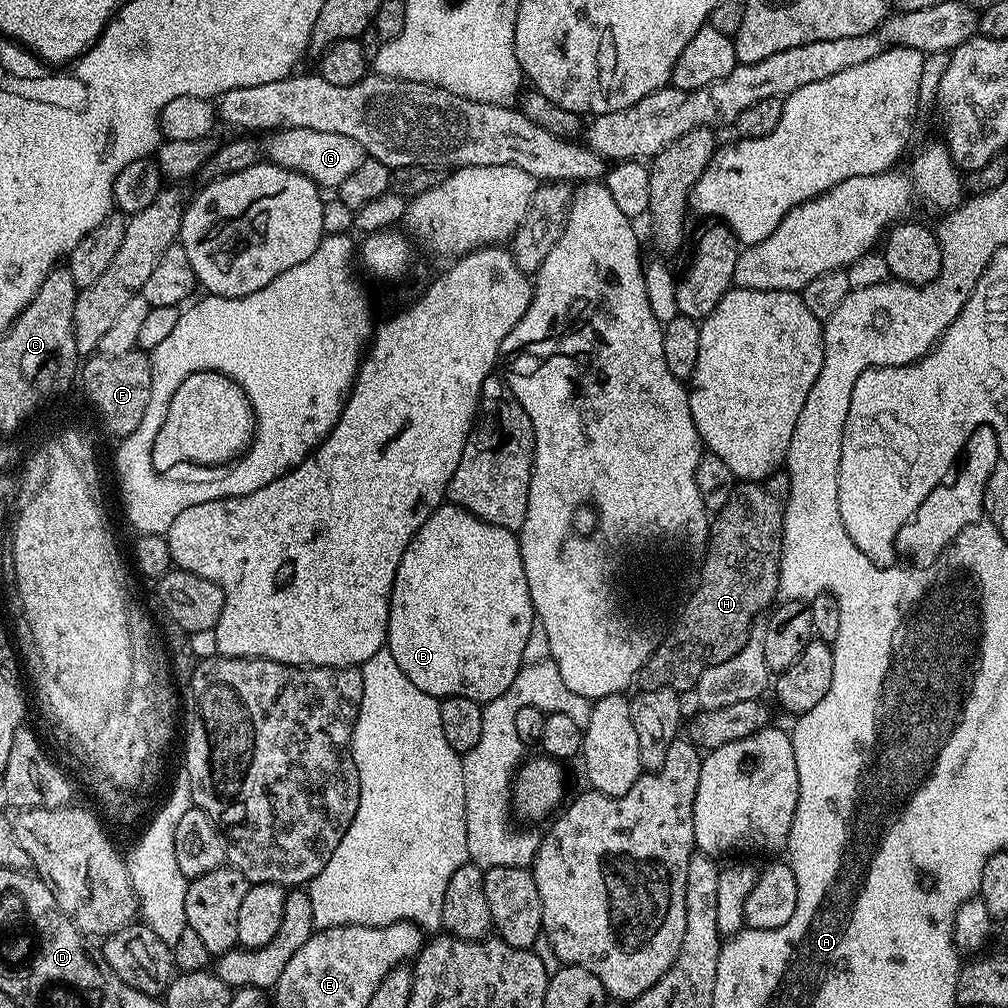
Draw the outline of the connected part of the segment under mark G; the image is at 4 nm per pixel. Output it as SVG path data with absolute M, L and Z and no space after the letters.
M281 128L273 131L267 138L269 140L263 141L262 144L262 152L266 157L267 163L277 164L291 172L302 174L315 182L316 187L321 190L327 190L327 188L332 188L332 190L339 189L340 184L346 182L346 178L350 178L350 174L354 174L354 170L358 170L358 166L362 166L362 162L366 158L364 148L353 138L346 138L343 134L302 128Z

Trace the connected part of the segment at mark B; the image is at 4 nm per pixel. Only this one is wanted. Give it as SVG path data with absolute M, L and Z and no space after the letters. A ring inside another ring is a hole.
M445 502L439 508L433 510L430 518L422 522L418 534L406 546L406 554L402 554L402 562L398 562L398 570L394 574L394 586L390 594L390 614L388 615L388 642L386 650L394 654L394 662L402 669L402 674L418 686L426 694L437 698L446 696L461 696L477 700L481 706L490 703L498 694L506 694L510 690L510 682L519 674L525 663L522 658L522 650L525 649L526 638L530 635L530 628L536 621L536 611L530 598L530 586L526 582L526 566L522 566L522 554L520 553L520 541L517 533L510 528L499 528L474 514L470 514L465 508L460 508L451 502Z

